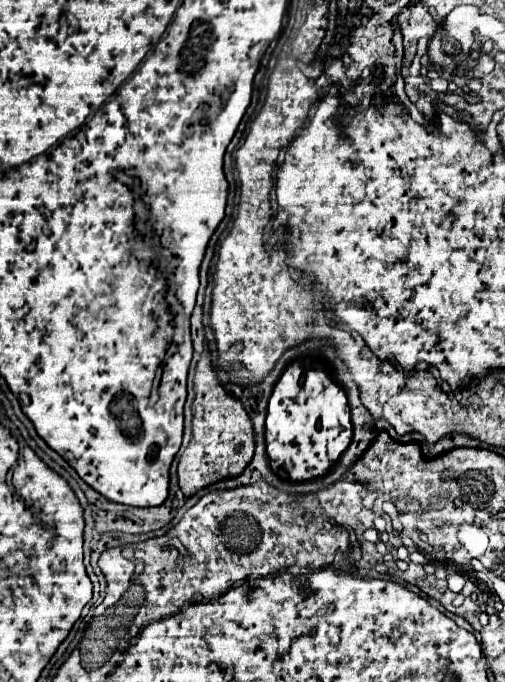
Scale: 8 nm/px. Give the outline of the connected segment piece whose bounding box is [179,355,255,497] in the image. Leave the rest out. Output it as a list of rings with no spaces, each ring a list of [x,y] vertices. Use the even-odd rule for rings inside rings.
[[[205,355],[195,369],[195,401],[193,407],[197,413],[193,415],[193,437],[179,459],[179,487],[185,497],[195,495],[197,491],[229,477],[237,477],[253,459],[255,439],[253,425],[243,409],[241,401],[231,397],[217,381],[211,359]]]

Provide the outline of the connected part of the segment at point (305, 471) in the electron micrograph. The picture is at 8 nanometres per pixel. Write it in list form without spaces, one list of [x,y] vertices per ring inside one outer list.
[[[293,361],[281,375],[279,383],[273,389],[267,409],[267,425],[265,425],[265,451],[269,457],[269,465],[275,475],[287,475],[289,481],[311,481],[327,475],[343,451],[349,447],[353,435],[351,413],[347,395],[341,387],[329,377],[323,367],[299,367],[299,361]]]

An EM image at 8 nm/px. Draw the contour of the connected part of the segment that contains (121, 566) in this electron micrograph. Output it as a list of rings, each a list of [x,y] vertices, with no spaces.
[[[107,549],[101,557],[99,557],[99,567],[105,575],[105,579],[117,579],[117,583],[125,583],[125,557],[123,551],[115,549]]]

